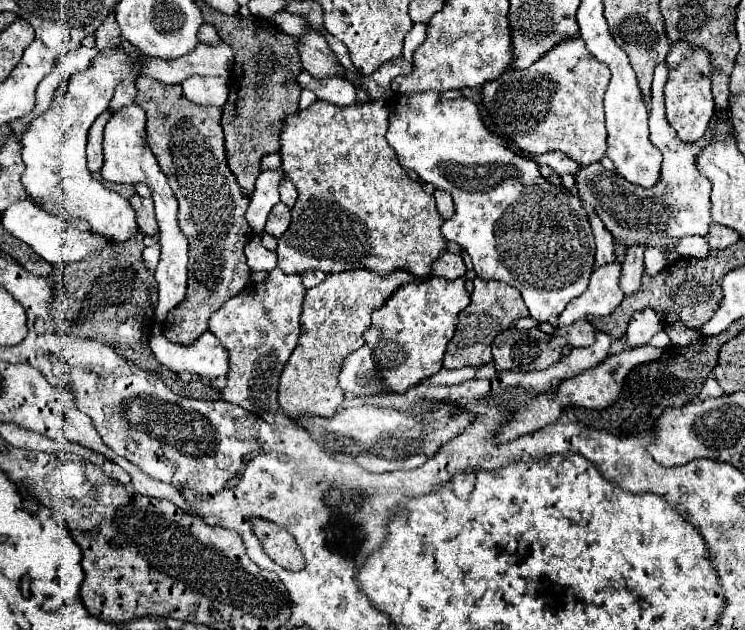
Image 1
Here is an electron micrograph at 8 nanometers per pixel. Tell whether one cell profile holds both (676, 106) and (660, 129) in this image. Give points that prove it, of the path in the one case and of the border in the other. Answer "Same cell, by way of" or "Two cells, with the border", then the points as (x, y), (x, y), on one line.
Two cells, with the border (667, 68), (668, 78), (664, 87), (664, 105), (669, 124), (671, 124), (672, 129), (676, 130), (676, 133), (683, 142), (695, 143), (704, 136)

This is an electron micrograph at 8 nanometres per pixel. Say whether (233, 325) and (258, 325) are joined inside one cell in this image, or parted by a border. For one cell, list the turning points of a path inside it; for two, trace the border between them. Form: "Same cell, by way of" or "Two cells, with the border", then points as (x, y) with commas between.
Same cell, by way of (246, 320)

